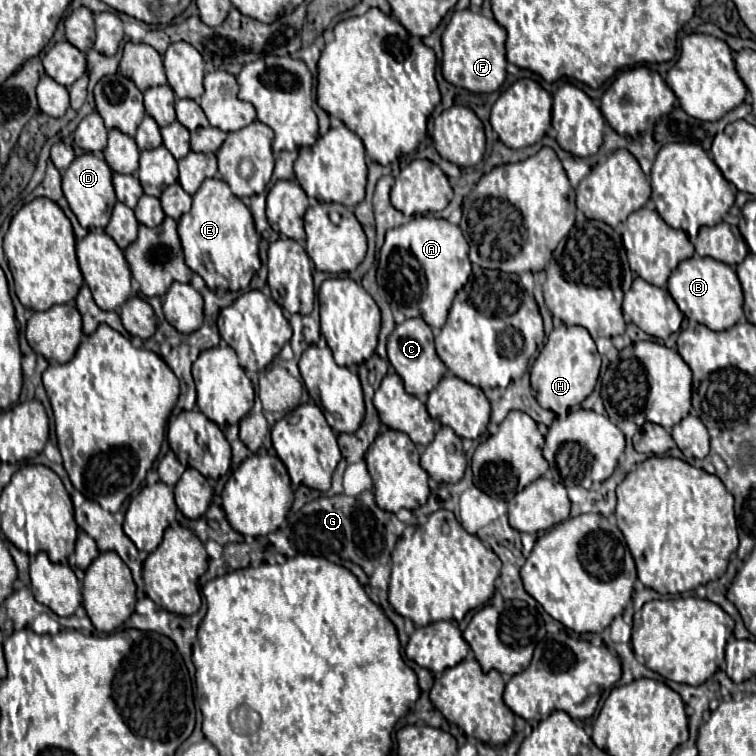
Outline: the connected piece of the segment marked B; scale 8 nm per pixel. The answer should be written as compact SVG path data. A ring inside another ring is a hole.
M701 256L683 260L669 276L667 290L687 318L697 320L711 330L727 330L735 326L737 320L743 316L743 292L739 278L727 264L719 260Z

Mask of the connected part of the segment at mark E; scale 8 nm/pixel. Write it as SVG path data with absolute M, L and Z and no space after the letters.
M205 178L193 194L193 206L179 220L179 236L185 250L187 266L197 272L205 284L215 290L245 290L253 274L262 266L259 236L255 232L251 210L219 178Z

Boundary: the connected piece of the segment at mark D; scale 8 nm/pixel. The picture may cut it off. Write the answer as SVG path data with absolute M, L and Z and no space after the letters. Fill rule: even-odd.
M81 154L77 156L71 166L63 172L63 192L65 198L73 210L73 214L77 216L79 224L83 228L105 228L109 218L111 218L111 210L117 202L115 198L115 190L111 184L111 168L105 160L97 158L95 154Z

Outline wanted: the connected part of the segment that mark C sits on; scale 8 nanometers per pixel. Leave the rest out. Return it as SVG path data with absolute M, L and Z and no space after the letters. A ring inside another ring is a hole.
M407 318L403 324L395 326L387 340L387 356L391 366L403 378L407 392L411 392L417 398L425 398L437 386L437 382L443 378L447 370L435 352L431 328L425 324L425 320L419 318Z

